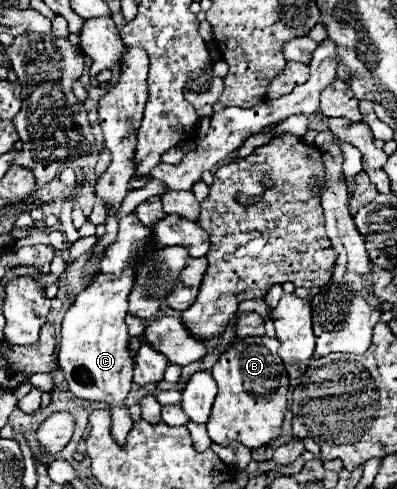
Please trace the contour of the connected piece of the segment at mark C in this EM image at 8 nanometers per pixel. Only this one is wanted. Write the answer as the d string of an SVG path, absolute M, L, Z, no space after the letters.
M133 269L109 277L99 271L65 313L59 341L59 367L65 373L69 391L87 401L105 401L111 405L111 435L119 445L125 445L127 433L133 429L133 419L125 405L133 383L133 355L127 349L129 333L125 325L133 277Z

